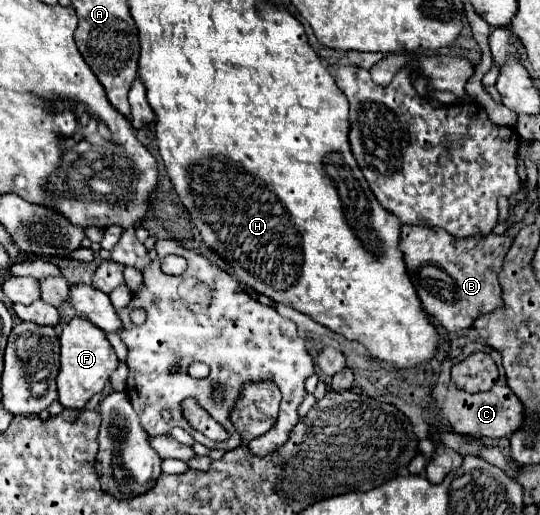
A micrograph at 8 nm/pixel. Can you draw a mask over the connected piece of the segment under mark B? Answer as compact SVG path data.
M402 225L400 233L400 251L422 307L450 333L468 329L480 315L500 307L502 289L496 277L510 243L508 235L490 233L488 237L456 239L444 229L422 225Z

